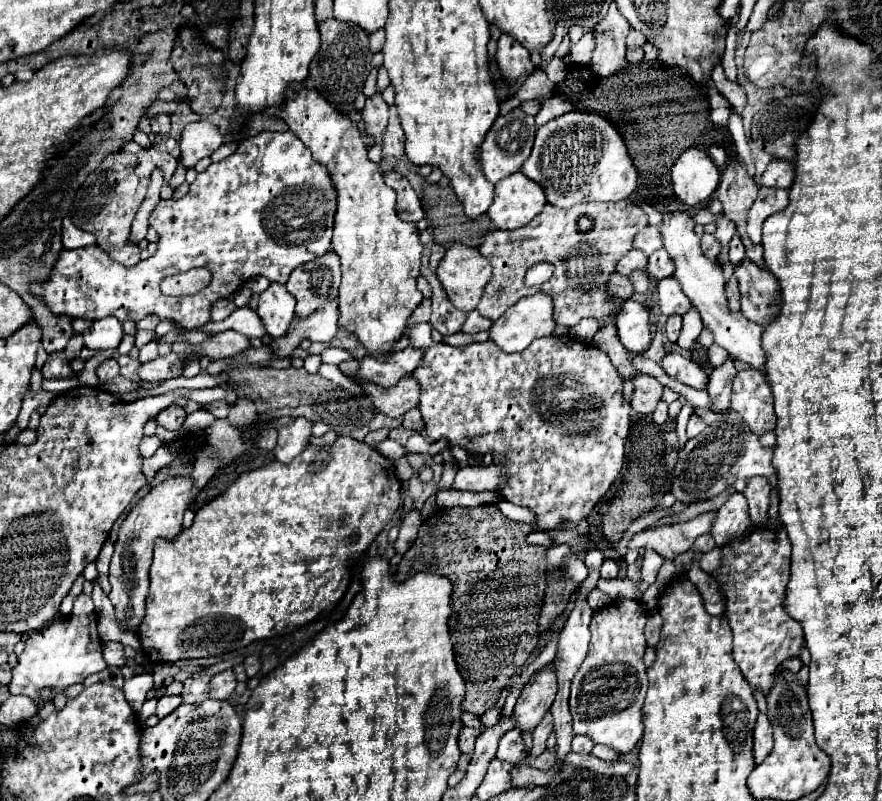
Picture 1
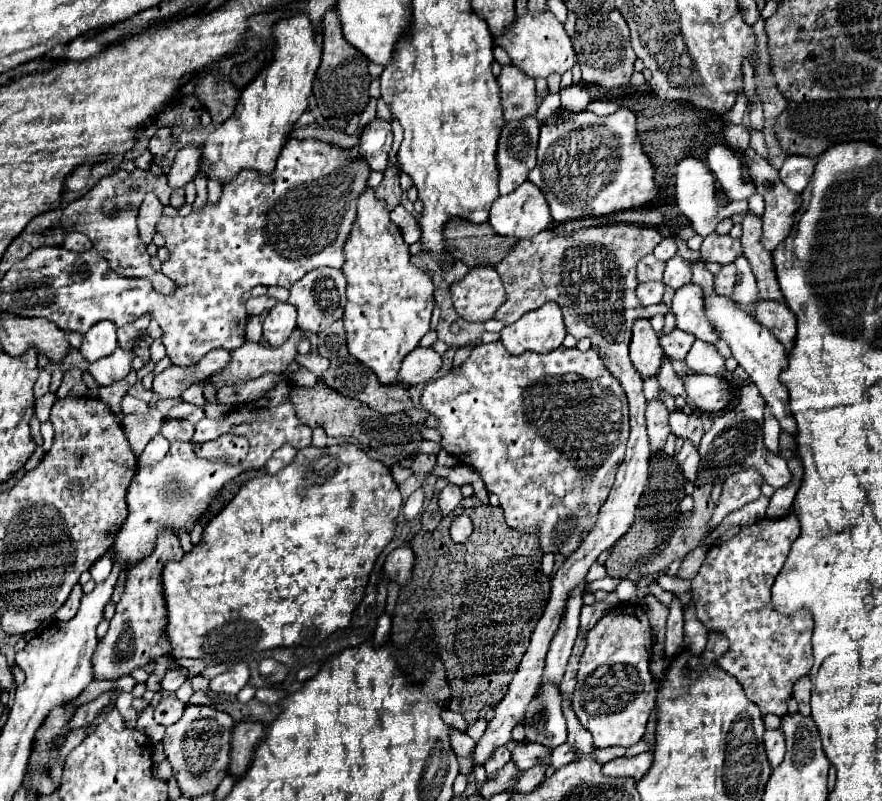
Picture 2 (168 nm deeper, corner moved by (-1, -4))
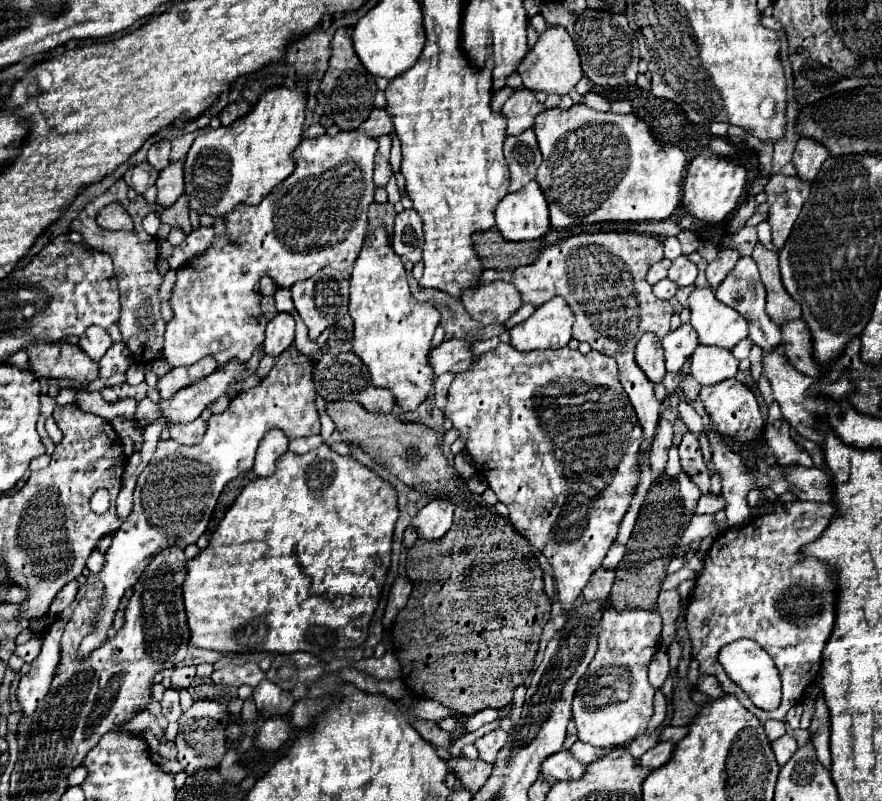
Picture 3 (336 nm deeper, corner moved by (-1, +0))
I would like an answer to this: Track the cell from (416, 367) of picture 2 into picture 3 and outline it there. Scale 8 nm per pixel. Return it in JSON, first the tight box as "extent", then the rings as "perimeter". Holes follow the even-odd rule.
{"extent":[429,339,477,375],"perimeter":[[[449,339],[429,353],[429,363],[433,365],[435,375],[463,373],[475,363],[475,359],[477,357],[471,353],[471,343],[465,339]]]}

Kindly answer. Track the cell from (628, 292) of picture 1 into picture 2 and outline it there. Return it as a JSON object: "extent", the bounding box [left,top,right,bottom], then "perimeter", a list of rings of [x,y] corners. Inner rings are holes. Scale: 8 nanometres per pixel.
{"extent":[637,281,665,305],"perimeter":[[[659,281],[659,283],[641,283],[637,287],[637,299],[643,303],[643,305],[653,305],[653,303],[659,303],[661,297],[663,297],[663,289],[665,285]]]}

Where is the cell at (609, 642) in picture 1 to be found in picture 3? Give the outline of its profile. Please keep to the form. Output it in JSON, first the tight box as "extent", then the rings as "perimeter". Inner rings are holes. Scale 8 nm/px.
{"extent":[573,607,661,747],"perimeter":[[[613,607],[605,609],[601,619],[597,655],[591,661],[585,677],[581,677],[573,699],[573,719],[575,719],[579,741],[595,747],[609,747],[609,745],[625,743],[647,731],[649,719],[653,717],[653,695],[655,695],[655,689],[647,681],[647,667],[659,649],[659,641],[661,641],[661,615],[657,611],[633,609],[633,611],[617,613]]]}

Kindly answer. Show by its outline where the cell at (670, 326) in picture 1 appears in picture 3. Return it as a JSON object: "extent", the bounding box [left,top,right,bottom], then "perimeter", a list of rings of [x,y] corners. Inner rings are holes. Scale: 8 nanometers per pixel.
{"extent":[661,323,699,373],"perimeter":[[[683,323],[677,331],[671,331],[661,341],[661,345],[663,345],[663,351],[665,351],[665,367],[667,367],[667,371],[675,371],[677,373],[683,367],[685,359],[699,345],[697,331],[689,323]]]}

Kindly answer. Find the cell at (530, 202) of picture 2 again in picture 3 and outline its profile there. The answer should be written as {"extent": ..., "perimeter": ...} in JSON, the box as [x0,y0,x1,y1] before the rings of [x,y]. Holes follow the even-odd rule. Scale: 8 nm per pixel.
{"extent":[495,181,549,241],"perimeter":[[[535,181],[509,193],[495,211],[497,229],[507,241],[543,239],[549,231],[547,201]]]}

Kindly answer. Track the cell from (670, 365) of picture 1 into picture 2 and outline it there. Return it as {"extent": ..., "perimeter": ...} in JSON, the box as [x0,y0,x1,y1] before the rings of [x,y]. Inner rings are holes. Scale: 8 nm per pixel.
{"extent":[683,375,731,411],"perimeter":[[[685,375],[683,385],[687,389],[689,399],[701,409],[701,411],[719,411],[725,409],[731,401],[729,385],[721,377],[709,377],[709,375]]]}

